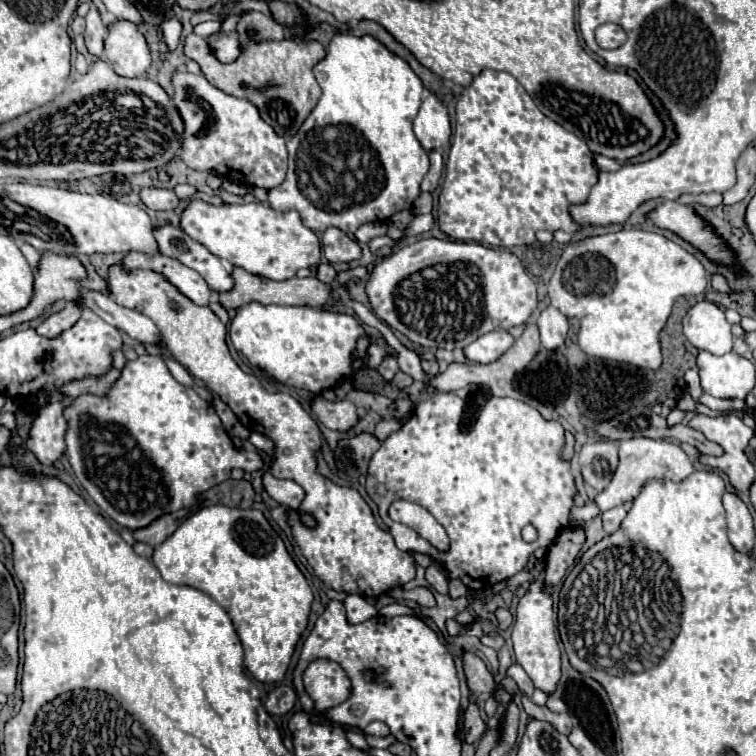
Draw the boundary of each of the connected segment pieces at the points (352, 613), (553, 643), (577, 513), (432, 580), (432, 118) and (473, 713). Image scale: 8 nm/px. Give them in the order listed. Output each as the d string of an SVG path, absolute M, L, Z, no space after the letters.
M349 594L345 600L345 610L347 610L347 620L351 624L361 624L373 616L377 616L377 610L373 604L369 604L363 596L359 594Z
M533 582L527 594L519 600L517 616L513 624L513 648L515 658L521 664L521 668L529 674L535 688L543 690L545 694L553 694L557 688L557 682L561 678L561 652L559 652L557 627L553 611L553 600L545 592L543 582Z
M587 502L585 506L575 506L569 512L569 520L571 522L579 522L579 520L589 522L591 518L597 518L597 516L601 516L601 510L593 502Z
M433 564L425 570L425 577L434 590L441 594L448 594L448 582L443 568Z
M429 94L423 100L421 110L413 120L413 132L419 144L425 148L425 152L439 150L449 144L451 126L449 126L447 108L441 98L437 98L435 94Z
M469 702L469 708L465 712L465 742L475 744L477 740L481 740L485 730L487 730L487 724L479 720L479 710L475 702Z

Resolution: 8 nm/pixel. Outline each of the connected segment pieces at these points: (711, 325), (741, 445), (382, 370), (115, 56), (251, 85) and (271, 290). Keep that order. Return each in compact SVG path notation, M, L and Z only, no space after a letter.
M697 302L683 318L685 338L697 348L715 356L731 352L733 334L725 312L711 302Z
M695 414L695 416L689 420L689 426L691 426L693 430L703 432L707 440L711 440L711 442L715 442L715 444L719 444L719 446L723 448L723 456L705 456L705 454L701 454L701 456L699 456L699 462L705 464L705 466L709 466L709 468L713 470L725 472L727 478L729 478L729 482L731 482L731 486L733 486L733 490L735 490L737 494L749 490L749 486L751 486L753 480L755 480L755 470L753 470L753 464L749 462L749 458L747 458L747 454L745 454L745 448L747 448L749 440L753 438L753 428L745 426L743 420L737 418L737 416L709 418L709 416L703 416L703 414Z
M385 358L385 360L381 362L381 366L377 368L377 372L379 372L385 380L391 380L391 378L397 374L397 370L399 370L399 366L397 366L397 360L395 360L395 358Z
M115 22L109 26L109 36L105 40L105 60L113 66L115 74L125 78L145 76L151 54L143 34L133 22Z
M189 34L185 38L185 56L201 66L203 76L225 94L247 98L253 102L261 118L285 140L293 138L309 112L315 108L321 92L313 76L313 66L325 58L325 48L319 42L283 40L283 42L247 42L241 46L241 56L233 64L221 64L209 50L205 38Z
M235 268L233 270L233 280L235 280L235 286L231 292L225 292L225 294L219 294L219 302L223 304L223 308L231 310L231 308L241 308L245 304L251 304L251 302L259 302L259 304L279 304L279 306L311 306L311 308L325 308L331 304L333 300L333 288L313 276L309 278L289 278L289 280L283 280L283 282L273 282L273 280L267 280L267 278L257 278L255 274L249 274L241 268Z

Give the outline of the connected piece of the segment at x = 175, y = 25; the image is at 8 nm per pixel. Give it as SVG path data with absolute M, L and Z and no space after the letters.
M169 18L169 20L161 22L161 32L163 32L163 40L165 40L167 48L175 50L179 44L179 36L181 36L181 22L177 18Z

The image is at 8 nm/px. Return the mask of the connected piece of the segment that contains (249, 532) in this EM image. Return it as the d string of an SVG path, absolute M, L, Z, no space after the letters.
M223 504L205 506L189 516L173 536L169 536L163 544L155 548L153 562L165 582L197 588L209 594L221 608L225 608L243 644L245 668L255 680L267 684L283 680L295 646L301 634L307 630L313 592L305 576L287 554L283 540L273 532L259 510L241 510Z

